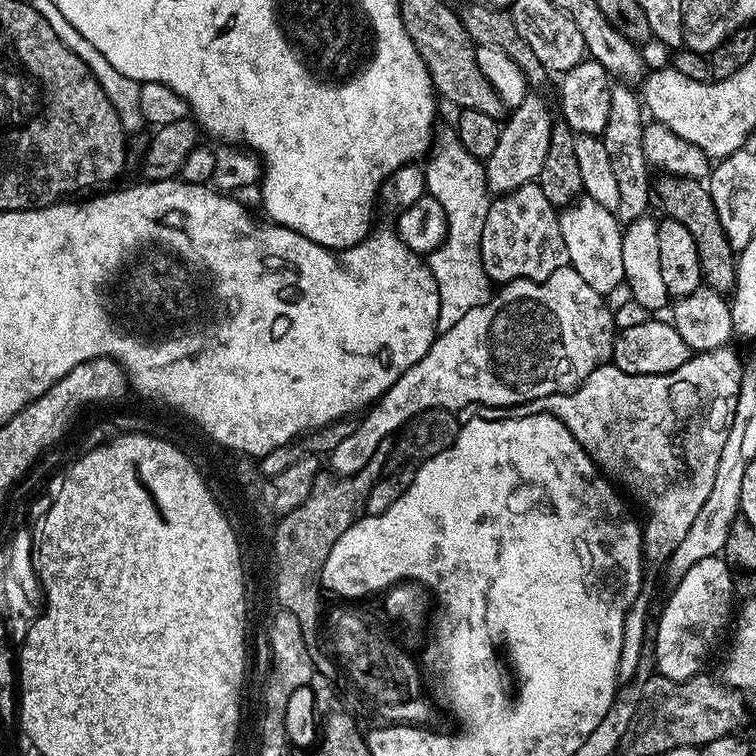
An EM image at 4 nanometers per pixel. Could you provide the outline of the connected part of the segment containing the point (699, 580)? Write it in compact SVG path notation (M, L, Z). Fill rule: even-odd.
M711 556L696 562L671 589L672 594L660 614L657 626L655 623L652 636L655 669L659 675L682 681L701 671L702 662L720 638L719 633L730 624L735 591L732 577L731 569L723 557Z

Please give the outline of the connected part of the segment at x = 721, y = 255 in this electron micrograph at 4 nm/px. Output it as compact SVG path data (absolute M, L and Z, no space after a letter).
M667 174L661 175L660 178L661 180L657 179L654 184L655 199L660 199L660 204L664 207L663 215L667 219L682 222L682 226L690 230L690 235L698 246L698 262L703 283L718 293L731 293L736 286L738 256L722 230L722 222L718 222L718 210L714 210L712 195L699 179Z

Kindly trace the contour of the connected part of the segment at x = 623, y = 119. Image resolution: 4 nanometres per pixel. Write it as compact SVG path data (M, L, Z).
M616 82L612 84L611 98L610 98L610 111L607 115L606 126L601 132L601 140L603 145L606 146L606 152L611 154L611 166L613 167L614 182L618 187L618 206L616 207L615 214L617 220L621 225L628 225L637 218L644 216L648 211L648 204L652 202L652 178L649 178L650 172L649 165L644 157L643 148L641 146L641 138L644 129L644 110L639 100L639 97L633 93L635 92L629 85L623 82Z

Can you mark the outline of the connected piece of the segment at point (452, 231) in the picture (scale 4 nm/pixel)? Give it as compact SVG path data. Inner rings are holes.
M448 130L441 136L439 133L434 148L435 151L427 157L423 165L424 182L427 195L433 196L442 206L448 229L444 242L433 252L427 253L426 263L438 286L440 309L436 330L437 333L441 333L450 330L450 326L454 326L454 322L459 322L463 316L470 314L470 310L482 306L490 295L490 281L482 266L480 253L482 226L486 226L490 193L485 165L457 142L455 131Z

